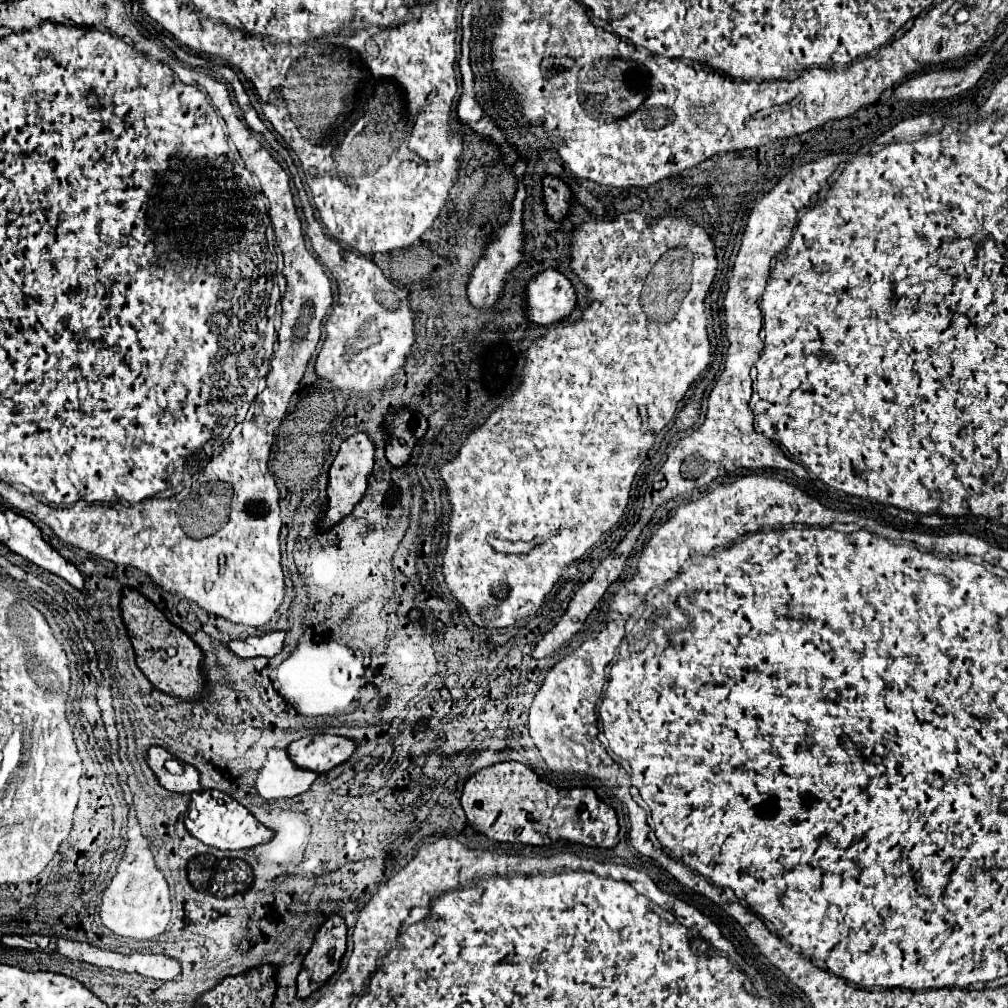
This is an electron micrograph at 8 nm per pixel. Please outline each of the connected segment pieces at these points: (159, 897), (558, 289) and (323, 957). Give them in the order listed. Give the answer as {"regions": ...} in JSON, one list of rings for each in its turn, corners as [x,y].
{"regions":[[[[128,825],[128,847],[124,851],[122,861],[118,863],[116,875],[102,891],[100,899],[100,921],[114,935],[130,937],[130,939],[152,939],[164,933],[170,921],[170,893],[164,875],[156,869],[154,857],[150,851],[148,839],[142,837],[140,825]]],[[[556,269],[540,271],[526,283],[524,315],[534,325],[550,325],[568,317],[576,305],[572,283]]],[[[330,917],[322,923],[310,951],[304,957],[298,975],[298,997],[308,997],[320,989],[338,969],[346,951],[346,923],[342,917]]]]}

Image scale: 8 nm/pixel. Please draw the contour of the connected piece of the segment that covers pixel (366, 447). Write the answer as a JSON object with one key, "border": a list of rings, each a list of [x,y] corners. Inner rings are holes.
{"border":[[[364,433],[352,435],[342,443],[342,447],[340,447],[336,459],[334,459],[334,465],[328,471],[328,491],[326,491],[328,507],[324,509],[324,515],[318,521],[320,533],[330,531],[346,515],[352,513],[354,505],[362,499],[362,495],[364,495],[366,487],[368,487],[368,477],[372,473],[372,465],[374,465],[374,445],[370,443],[370,439]]]}

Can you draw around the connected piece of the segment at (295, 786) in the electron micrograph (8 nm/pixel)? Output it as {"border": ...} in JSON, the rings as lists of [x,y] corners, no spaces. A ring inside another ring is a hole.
{"border":[[[272,749],[268,751],[266,763],[254,779],[254,789],[264,799],[296,797],[298,793],[308,791],[316,777],[318,775],[314,771],[298,769],[288,759],[288,753],[284,749]]]}

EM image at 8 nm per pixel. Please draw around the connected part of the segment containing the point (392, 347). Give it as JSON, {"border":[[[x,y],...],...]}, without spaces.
{"border":[[[290,169],[302,199],[304,215],[308,221],[308,237],[312,249],[318,253],[320,261],[328,267],[332,278],[338,285],[338,303],[332,309],[326,323],[326,341],[316,359],[316,375],[322,381],[338,387],[346,397],[364,395],[376,389],[382,389],[384,383],[396,375],[396,371],[404,365],[406,355],[414,343],[414,315],[410,311],[408,297],[396,285],[392,285],[376,263],[368,257],[346,251],[338,245],[338,241],[330,239],[320,223],[314,219],[312,205],[306,201],[306,191],[300,183],[296,169]]]}

